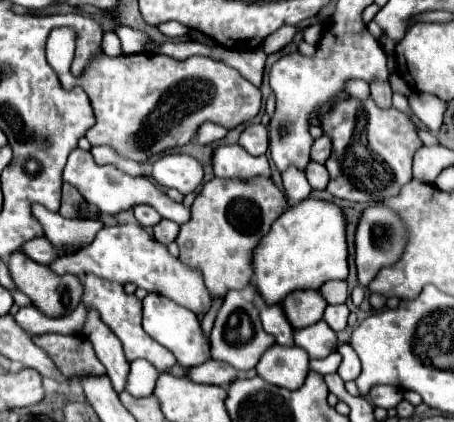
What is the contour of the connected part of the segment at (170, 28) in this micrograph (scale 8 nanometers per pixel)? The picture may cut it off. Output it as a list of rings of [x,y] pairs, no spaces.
[[[160,23],[158,29],[166,35],[166,37],[184,37],[190,29],[188,27],[180,27],[180,23]]]

